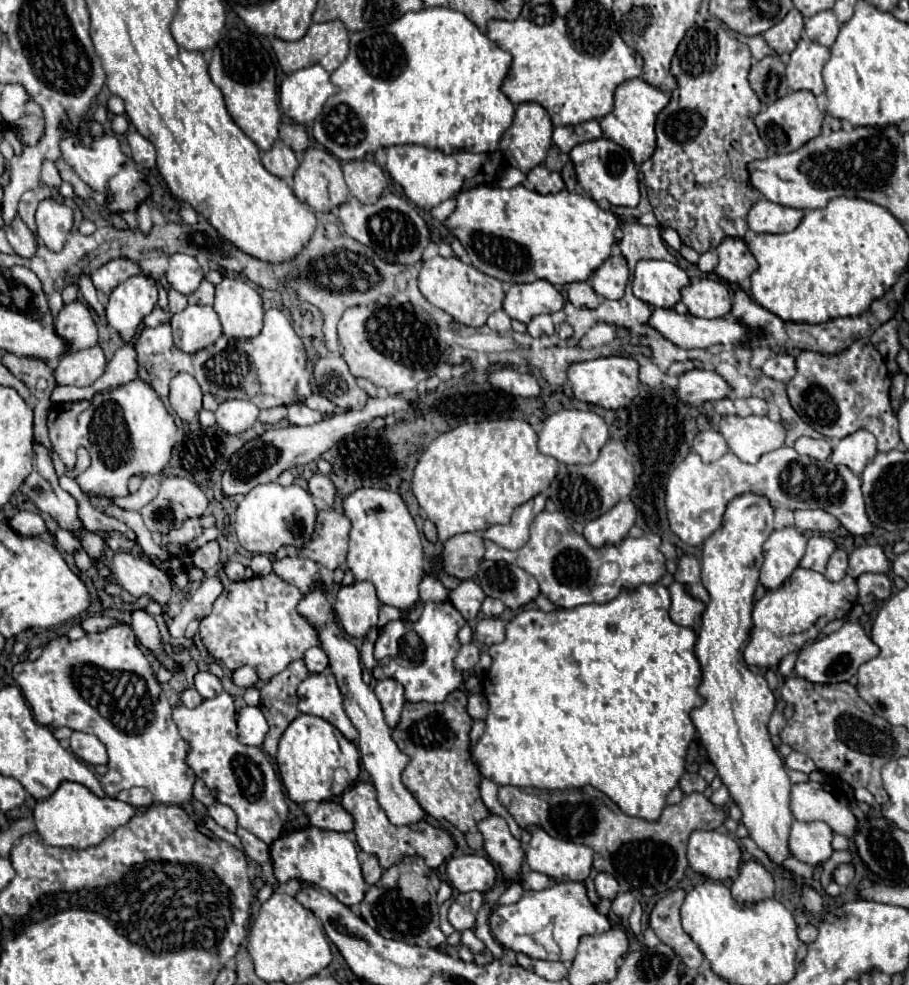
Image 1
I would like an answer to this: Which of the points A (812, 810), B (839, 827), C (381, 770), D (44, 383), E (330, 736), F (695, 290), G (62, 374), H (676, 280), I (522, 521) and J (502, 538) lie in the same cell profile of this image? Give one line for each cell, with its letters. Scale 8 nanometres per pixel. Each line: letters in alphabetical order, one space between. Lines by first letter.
A B
C
D
E
F
G
H
I J

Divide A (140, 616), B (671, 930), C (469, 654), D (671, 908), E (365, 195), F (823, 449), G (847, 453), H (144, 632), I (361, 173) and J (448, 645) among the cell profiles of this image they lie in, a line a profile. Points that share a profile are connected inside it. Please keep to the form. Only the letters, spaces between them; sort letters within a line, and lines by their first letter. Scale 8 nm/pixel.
A H
B D
C
E I
F
G
J

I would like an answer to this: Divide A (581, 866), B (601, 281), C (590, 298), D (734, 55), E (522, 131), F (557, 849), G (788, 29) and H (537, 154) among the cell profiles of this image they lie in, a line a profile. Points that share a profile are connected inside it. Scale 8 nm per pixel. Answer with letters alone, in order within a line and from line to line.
A F
B
C
D
E H
G

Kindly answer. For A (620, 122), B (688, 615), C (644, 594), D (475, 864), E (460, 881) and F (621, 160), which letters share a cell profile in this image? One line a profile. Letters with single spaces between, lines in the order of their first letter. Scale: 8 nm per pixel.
A
B
C
D E
F

